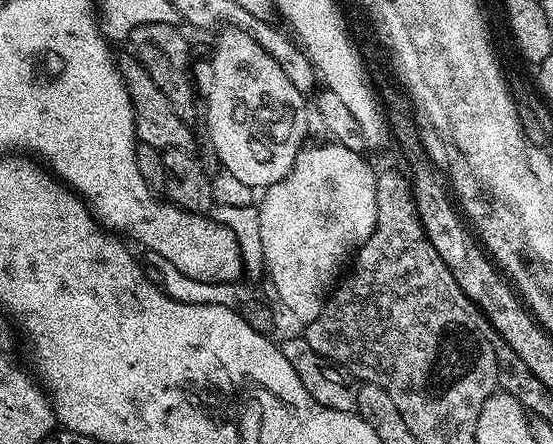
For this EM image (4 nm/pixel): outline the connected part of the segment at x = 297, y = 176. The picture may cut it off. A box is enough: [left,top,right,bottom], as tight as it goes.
[257,142,376,325]

